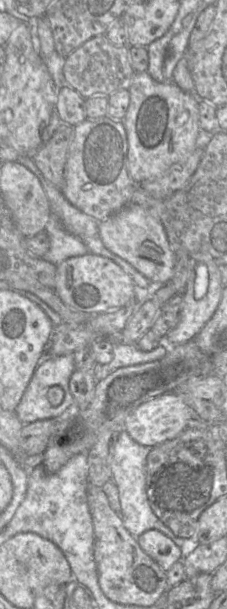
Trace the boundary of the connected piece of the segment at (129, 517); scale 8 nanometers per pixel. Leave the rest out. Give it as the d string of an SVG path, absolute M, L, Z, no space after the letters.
M125 430L117 435L112 448L111 471L112 481L116 484L119 493L121 505L119 515L122 518L124 527L135 538L151 530L150 527L160 526L168 530L174 536L175 544L180 547L183 558L190 554L200 543L193 540L193 538L187 539L175 536L152 511L146 494L146 459L150 448L134 441Z

